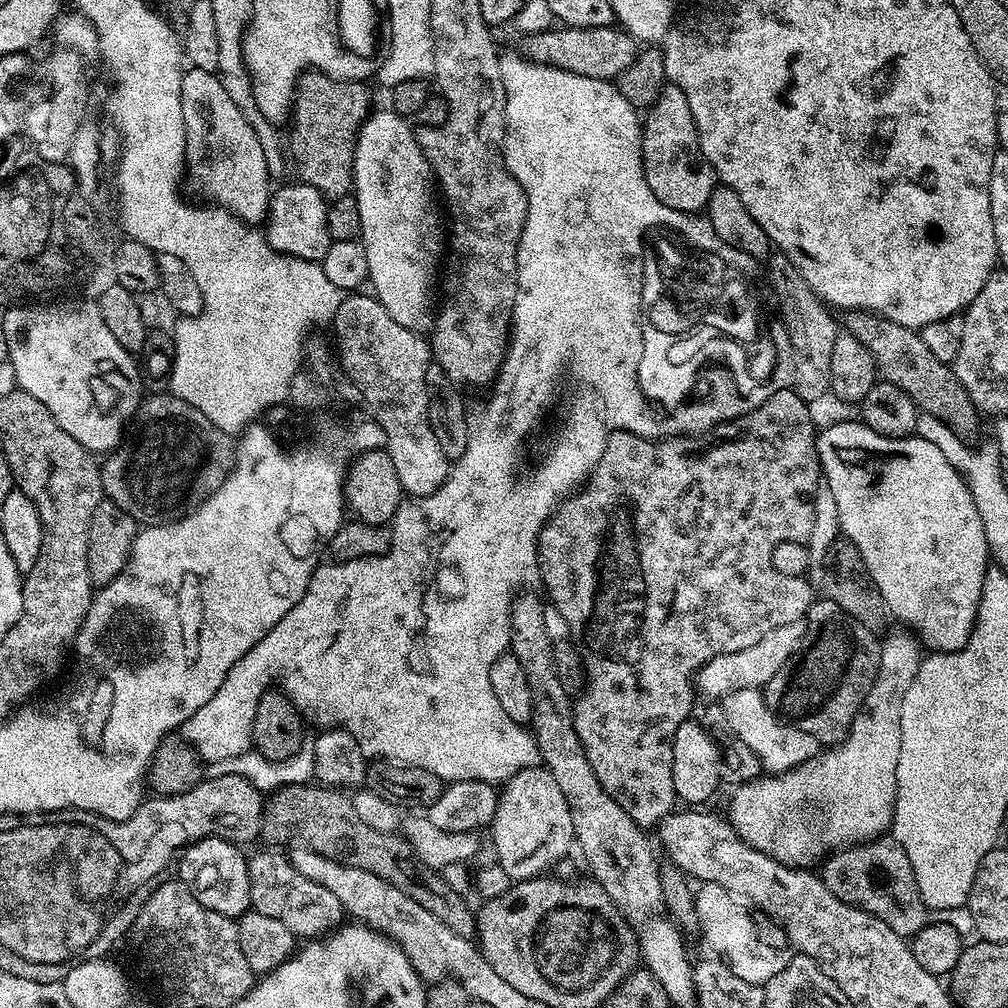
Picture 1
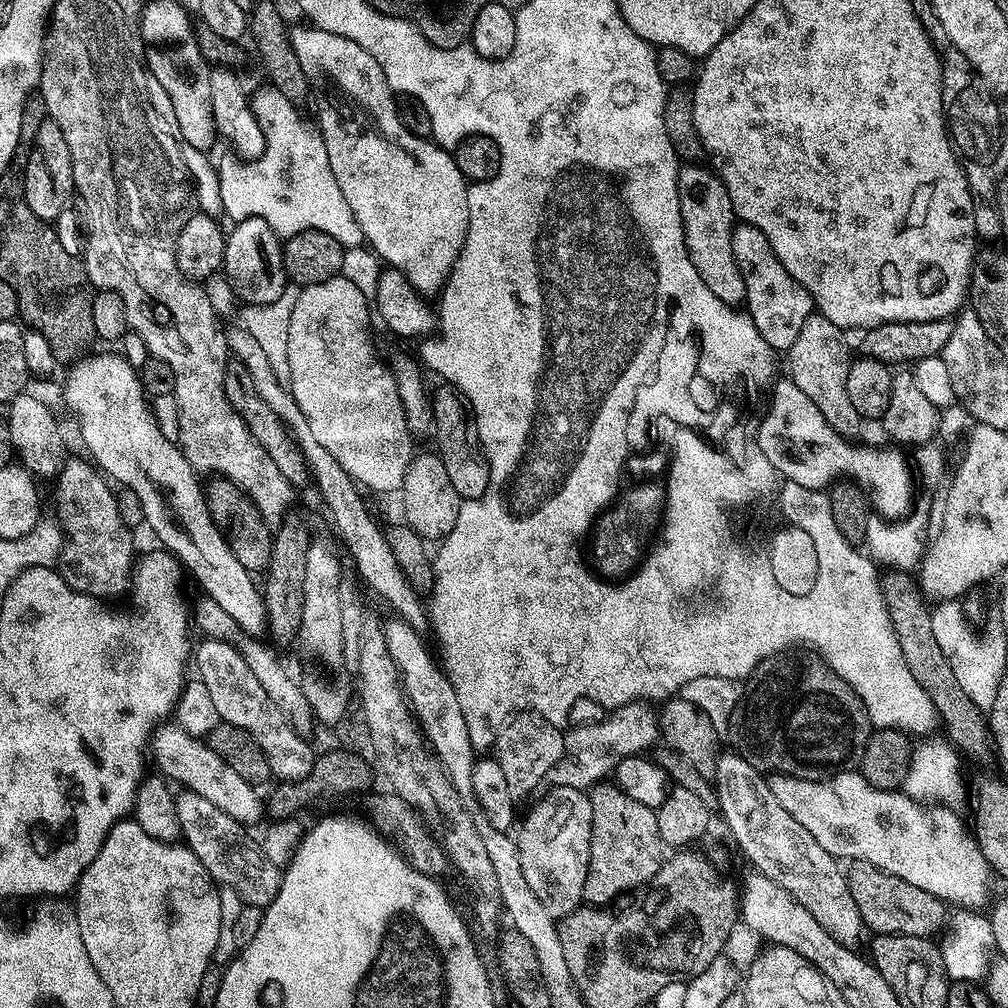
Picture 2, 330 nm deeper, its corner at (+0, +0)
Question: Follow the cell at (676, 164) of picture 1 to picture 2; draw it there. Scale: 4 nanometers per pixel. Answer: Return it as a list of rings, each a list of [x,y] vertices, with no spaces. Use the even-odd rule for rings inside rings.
[[[688,162],[681,167],[678,174],[683,200],[685,223],[688,223],[688,240],[692,245],[692,258],[701,276],[708,281],[714,298],[718,298],[729,306],[744,304],[746,282],[742,282],[742,270],[738,270],[738,262],[734,258],[734,242],[732,231],[736,228],[738,217],[732,211],[730,194],[719,176],[707,167],[699,168],[696,162]]]

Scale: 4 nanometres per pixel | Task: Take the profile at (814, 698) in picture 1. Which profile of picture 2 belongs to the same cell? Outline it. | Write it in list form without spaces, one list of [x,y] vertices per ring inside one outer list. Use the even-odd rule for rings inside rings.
[[[781,654],[778,656],[767,656],[760,665],[747,677],[746,683],[742,688],[742,712],[744,710],[744,721],[740,721],[739,715],[732,715],[729,718],[726,736],[730,743],[731,751],[736,752],[750,766],[754,766],[761,774],[779,774],[782,776],[796,776],[799,780],[818,780],[821,781],[829,776],[834,776],[838,772],[851,772],[859,769],[860,759],[864,756],[864,751],[868,745],[868,738],[872,735],[874,729],[872,723],[868,720],[868,711],[864,708],[864,703],[854,694],[854,690],[842,678],[828,669],[827,664],[819,659],[795,660],[792,654]]]

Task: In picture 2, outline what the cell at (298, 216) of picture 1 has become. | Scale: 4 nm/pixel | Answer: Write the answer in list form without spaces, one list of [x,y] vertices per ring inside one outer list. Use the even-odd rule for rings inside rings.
[[[246,218],[237,220],[231,225],[224,241],[224,266],[222,276],[228,279],[228,284],[232,287],[232,292],[241,300],[241,305],[272,303],[279,299],[286,285],[284,275],[284,249],[281,237],[277,236],[275,228],[266,226],[262,218]]]

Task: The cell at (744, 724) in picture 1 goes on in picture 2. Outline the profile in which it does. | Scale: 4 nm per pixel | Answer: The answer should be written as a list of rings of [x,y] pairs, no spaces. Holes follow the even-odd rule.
[[[859,771],[838,772],[821,781],[799,780],[796,776],[771,777],[772,793],[778,802],[782,802],[782,810],[794,818],[808,831],[826,850],[826,854],[839,858],[844,862],[865,860],[878,866],[884,872],[902,878],[902,882],[910,882],[910,886],[918,886],[918,890],[926,890],[926,894],[934,894],[934,898],[944,901],[945,905],[957,904],[960,910],[980,910],[988,900],[988,876],[990,869],[986,858],[982,858],[982,850],[976,844],[976,837],[971,831],[964,829],[964,824],[951,812],[951,807],[923,808],[917,797],[908,795],[904,790],[882,790],[876,788]]]

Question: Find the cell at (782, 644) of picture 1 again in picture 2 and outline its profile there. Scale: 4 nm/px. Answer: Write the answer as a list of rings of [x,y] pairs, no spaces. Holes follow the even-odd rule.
[[[637,702],[630,704],[630,710],[613,713],[610,722],[601,719],[596,724],[569,729],[564,735],[563,758],[550,768],[547,783],[584,792],[609,777],[623,758],[649,751],[648,748],[659,739],[659,723],[657,717],[645,708]]]

